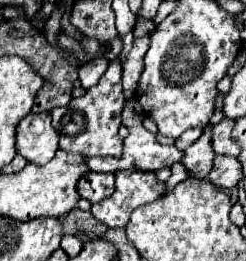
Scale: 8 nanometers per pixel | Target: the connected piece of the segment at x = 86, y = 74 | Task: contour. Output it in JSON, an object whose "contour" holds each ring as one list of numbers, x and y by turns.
{"contour":[[99,56,99,58,93,58,91,62,85,62,79,66,79,80,83,84,83,88,91,88,99,82,99,78,105,74,109,66,109,60,105,56]]}

